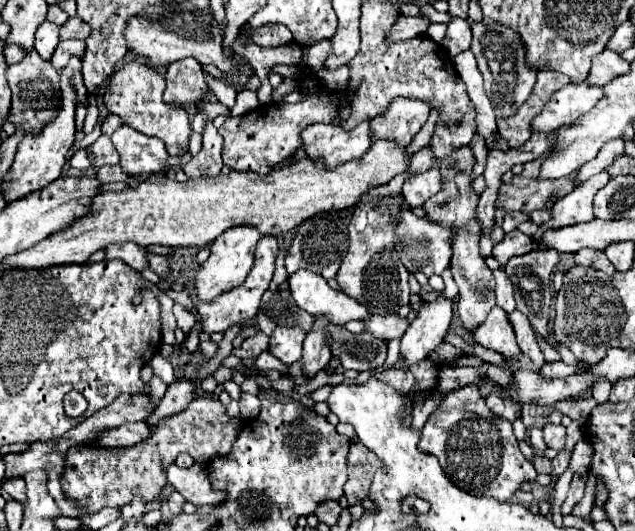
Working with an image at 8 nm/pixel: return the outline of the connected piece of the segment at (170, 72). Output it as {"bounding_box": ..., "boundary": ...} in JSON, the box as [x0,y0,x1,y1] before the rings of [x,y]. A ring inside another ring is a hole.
{"bounding_box":[163,58,205,104],"boundary":[[[191,58],[177,60],[167,66],[167,88],[163,94],[165,102],[171,104],[197,104],[199,98],[205,98],[205,76],[201,64]]]}

